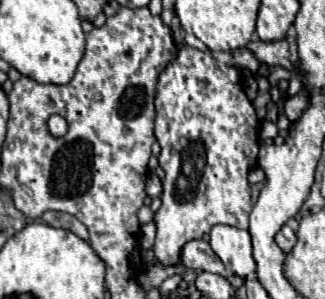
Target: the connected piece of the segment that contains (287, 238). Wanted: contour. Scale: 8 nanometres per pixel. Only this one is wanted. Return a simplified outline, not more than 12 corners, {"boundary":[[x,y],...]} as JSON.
{"boundary":[[289,225],[277,233],[275,241],[283,253],[295,247],[297,235]]}

